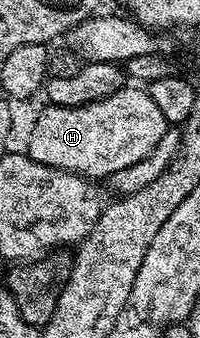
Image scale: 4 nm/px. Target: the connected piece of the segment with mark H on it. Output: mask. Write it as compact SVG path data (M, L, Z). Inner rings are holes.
M126 85L118 93L110 93L110 97L102 97L102 101L90 101L90 105L45 106L34 122L27 154L35 163L59 171L69 171L93 181L107 180L118 173L118 169L142 161L142 157L162 141L162 133L169 130L166 117L162 117L158 105L150 101L147 90L140 85Z

